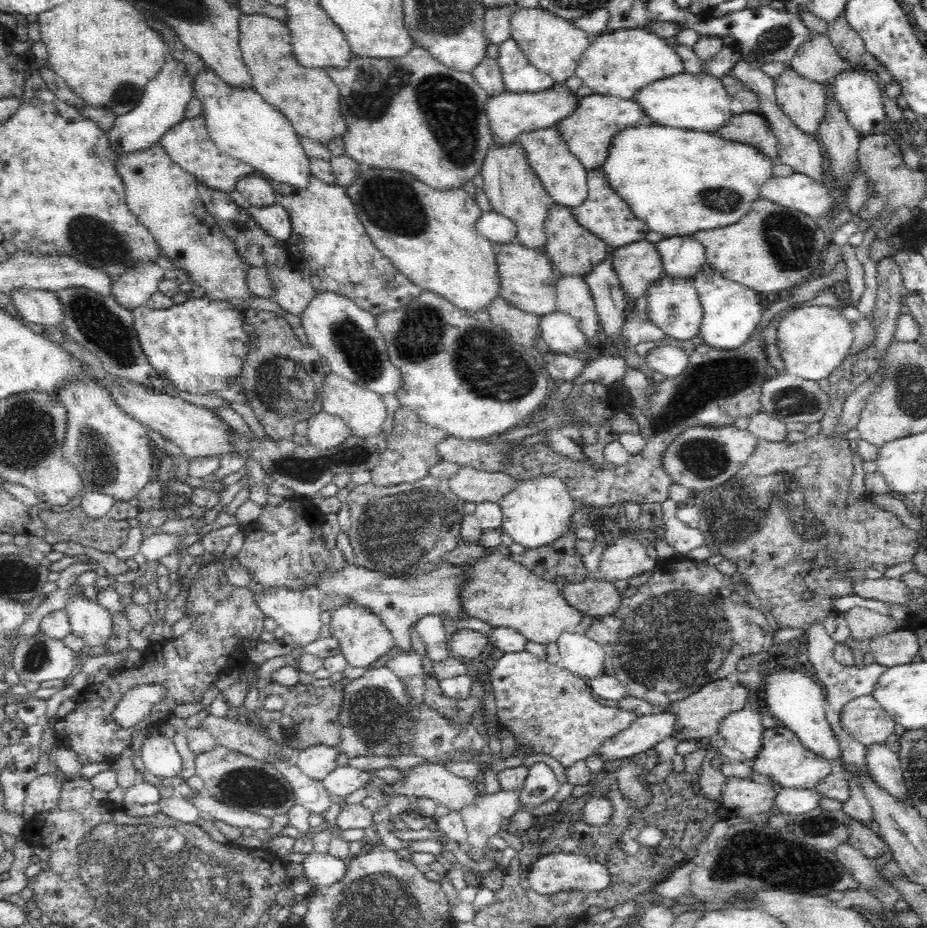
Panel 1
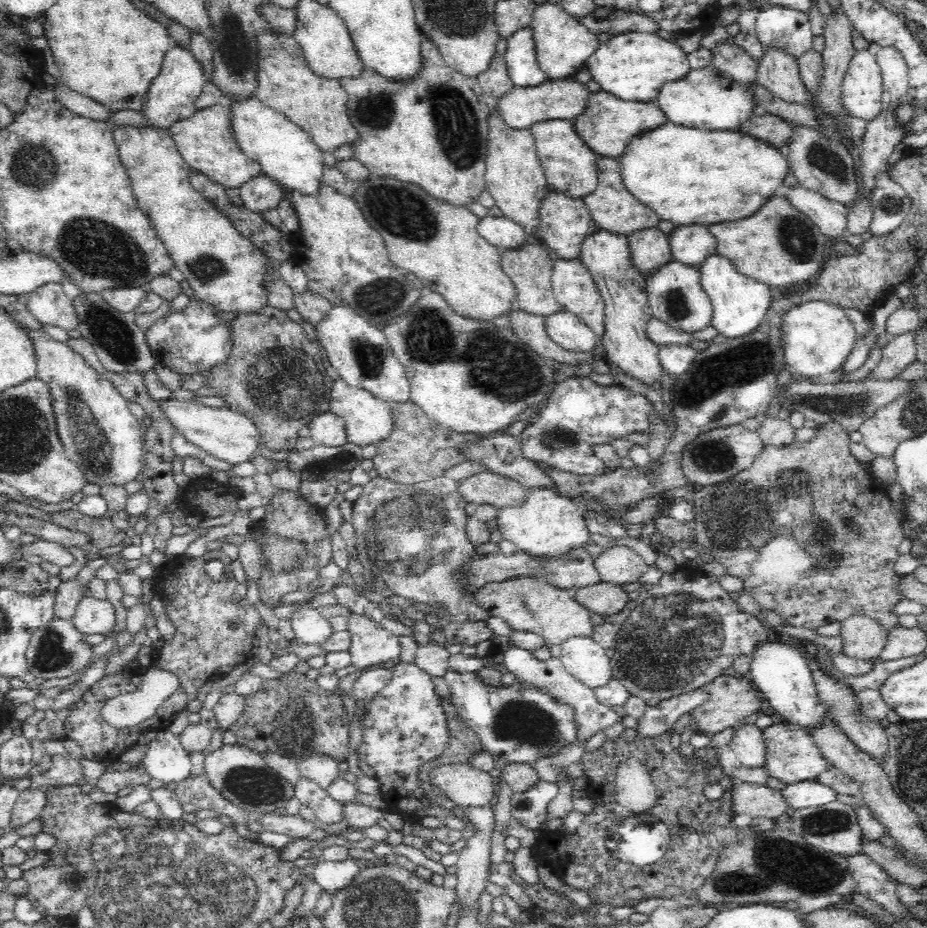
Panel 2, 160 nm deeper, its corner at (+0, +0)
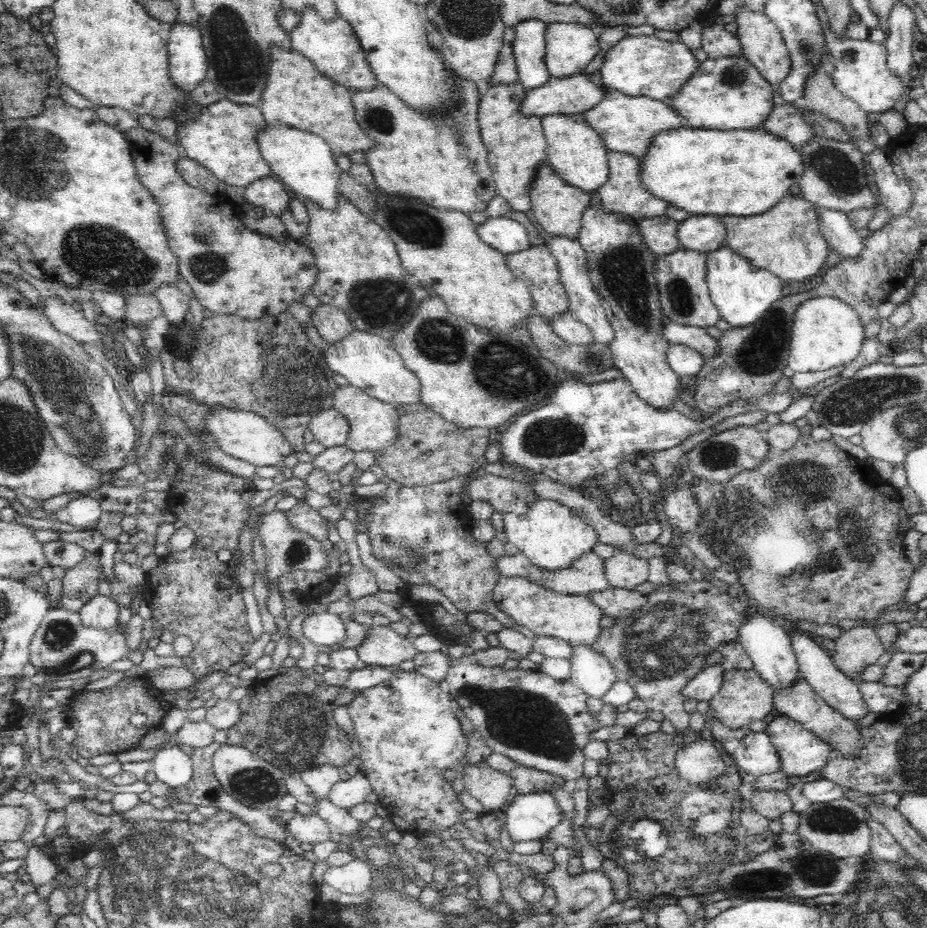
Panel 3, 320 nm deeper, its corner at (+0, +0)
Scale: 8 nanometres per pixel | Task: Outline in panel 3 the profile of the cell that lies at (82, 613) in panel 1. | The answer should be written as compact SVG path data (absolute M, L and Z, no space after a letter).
M96 595L80 608L79 614L84 626L108 630L118 624L118 603L111 596Z

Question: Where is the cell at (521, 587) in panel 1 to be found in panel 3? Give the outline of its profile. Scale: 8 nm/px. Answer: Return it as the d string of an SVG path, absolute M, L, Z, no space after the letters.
M501 577L494 585L492 598L500 610L510 615L510 619L518 625L526 626L536 636L544 636L564 640L571 646L593 645L603 632L600 626L602 609L597 607L588 595L570 596L556 593L526 577Z

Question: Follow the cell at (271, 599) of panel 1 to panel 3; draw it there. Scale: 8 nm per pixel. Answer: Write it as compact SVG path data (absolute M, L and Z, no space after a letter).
M329 611L305 617L302 629L305 638L324 650L334 644L342 643L347 636L347 629L342 619Z

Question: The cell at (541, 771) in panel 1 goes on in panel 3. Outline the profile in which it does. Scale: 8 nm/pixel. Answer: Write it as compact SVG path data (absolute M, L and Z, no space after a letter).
M550 792L517 793L504 812L504 825L513 842L543 840L560 824L562 814Z

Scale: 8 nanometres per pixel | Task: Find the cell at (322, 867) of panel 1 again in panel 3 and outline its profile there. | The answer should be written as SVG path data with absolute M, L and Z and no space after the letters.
M353 858L344 865L329 866L323 880L344 894L364 894L370 890L374 874L370 862Z

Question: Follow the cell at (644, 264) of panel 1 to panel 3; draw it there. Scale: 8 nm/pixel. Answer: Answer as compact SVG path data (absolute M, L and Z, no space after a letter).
M666 216L656 219L644 219L638 223L642 242L650 254L658 258L669 255L680 248L677 232L678 223Z

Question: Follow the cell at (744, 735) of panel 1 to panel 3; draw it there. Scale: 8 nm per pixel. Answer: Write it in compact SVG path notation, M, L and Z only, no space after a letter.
M751 732L740 740L736 751L736 764L741 772L761 776L780 770L778 751L770 735L765 732Z

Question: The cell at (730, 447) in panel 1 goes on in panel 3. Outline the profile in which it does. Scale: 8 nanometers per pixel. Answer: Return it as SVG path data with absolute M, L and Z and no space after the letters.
M736 426L732 430L724 430L720 434L699 442L684 459L684 466L695 474L695 481L706 479L710 482L726 482L739 472L756 468L766 460L769 452L768 441L763 438L763 433L755 426Z

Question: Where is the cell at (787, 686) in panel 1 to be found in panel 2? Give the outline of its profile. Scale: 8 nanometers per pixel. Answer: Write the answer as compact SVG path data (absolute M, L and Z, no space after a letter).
M772 632L766 644L760 644L752 654L749 676L755 688L770 706L782 715L786 722L794 724L808 732L813 731L817 724L828 714L826 706L818 699L818 690L814 685L813 670L809 661L796 649L785 642L778 641Z

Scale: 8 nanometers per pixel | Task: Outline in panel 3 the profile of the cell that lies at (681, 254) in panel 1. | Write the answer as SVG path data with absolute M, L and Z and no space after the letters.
M690 216L678 223L676 232L680 248L706 254L718 250L726 234L723 221L718 216Z

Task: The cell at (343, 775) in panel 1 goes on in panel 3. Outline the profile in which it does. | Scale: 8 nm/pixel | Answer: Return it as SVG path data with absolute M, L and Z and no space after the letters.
M359 773L350 780L338 781L327 794L327 798L332 804L349 810L354 805L363 803L370 792L372 792L370 781Z

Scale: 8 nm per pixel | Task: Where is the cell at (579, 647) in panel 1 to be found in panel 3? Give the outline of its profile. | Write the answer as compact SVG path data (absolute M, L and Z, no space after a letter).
M576 645L569 662L571 682L588 697L602 700L617 682L610 662L590 645Z

